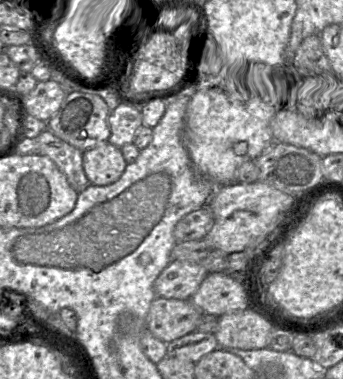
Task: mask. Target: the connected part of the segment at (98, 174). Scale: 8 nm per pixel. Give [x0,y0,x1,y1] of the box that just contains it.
[83,142,126,186]

